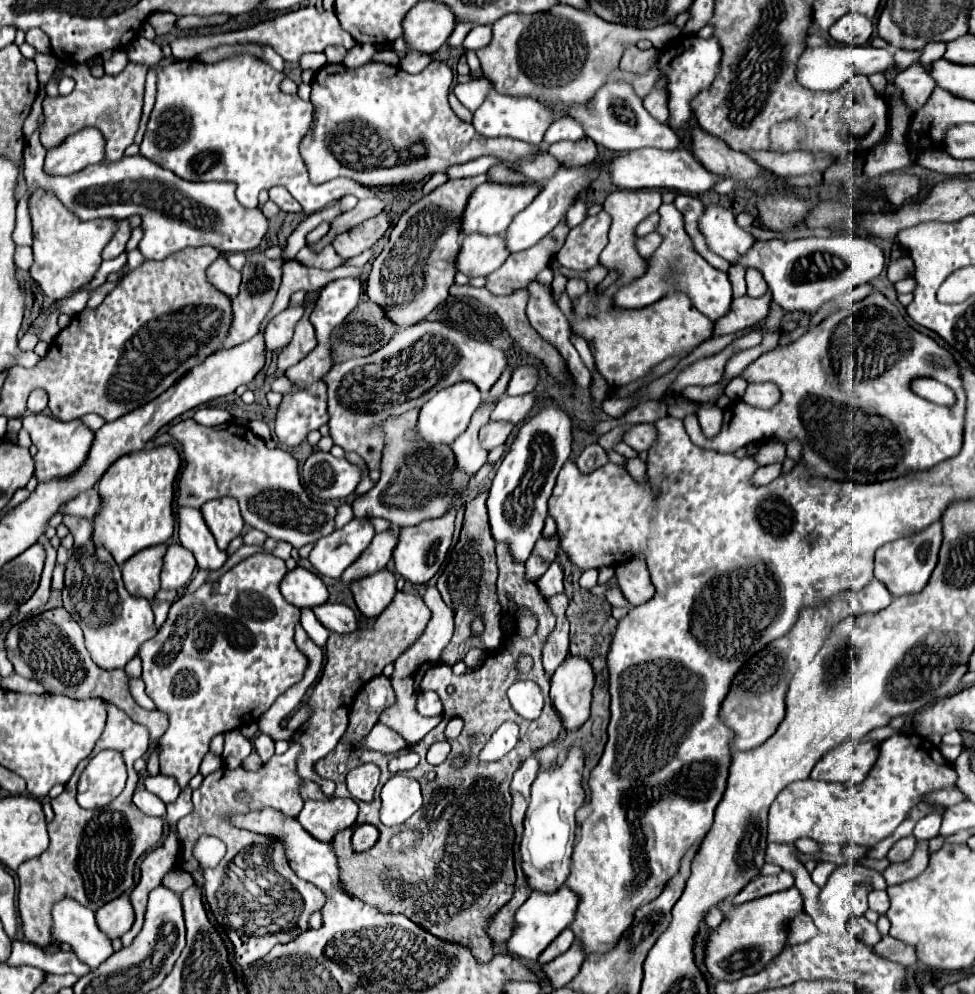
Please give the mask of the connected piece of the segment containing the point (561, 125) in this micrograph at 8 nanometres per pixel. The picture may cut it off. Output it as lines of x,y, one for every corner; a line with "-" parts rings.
557,120
549,132
545,134
543,138
543,146
551,146
555,142
561,142
561,140
581,140
585,138
585,132
581,128
581,124
575,124
575,120

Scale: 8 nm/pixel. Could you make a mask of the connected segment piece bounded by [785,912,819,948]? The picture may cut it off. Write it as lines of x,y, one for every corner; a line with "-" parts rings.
801,912
801,914
795,916
795,920
791,920
791,924
789,924
785,948
795,946
795,944
803,944
803,942
811,940
817,932
819,932
819,930
817,930
817,926
813,924
811,916
805,914
805,912

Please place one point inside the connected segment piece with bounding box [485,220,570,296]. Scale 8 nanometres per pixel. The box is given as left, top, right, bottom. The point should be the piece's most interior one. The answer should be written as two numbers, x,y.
515,274

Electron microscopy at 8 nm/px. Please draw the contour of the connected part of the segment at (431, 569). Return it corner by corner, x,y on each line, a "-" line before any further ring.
458,503
453,504
447,511
447,516
441,516
441,518
435,518
435,520
423,520
421,524
403,528
399,532
399,542
397,542
397,548
393,552
393,560
395,560
395,570
403,578
407,578
415,584
425,584
439,572
441,564
447,558
449,546
451,546
453,522
455,522
458,507

